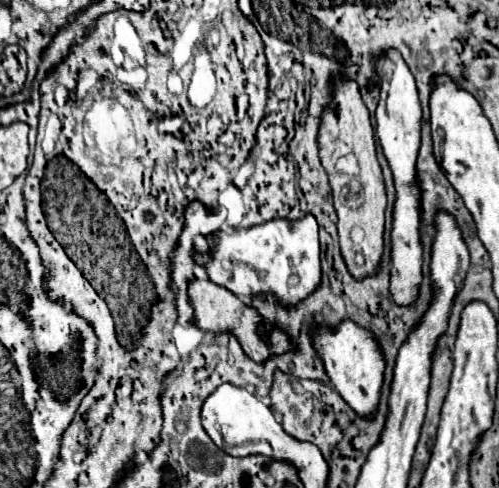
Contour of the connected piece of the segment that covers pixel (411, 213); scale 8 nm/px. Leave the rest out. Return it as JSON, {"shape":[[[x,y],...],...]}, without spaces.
{"shape":[[[389,50],[377,62],[377,74],[381,78],[381,100],[377,106],[377,136],[383,154],[389,162],[395,182],[395,202],[391,220],[391,268],[389,268],[389,292],[395,304],[413,304],[419,296],[423,280],[423,246],[421,246],[421,188],[417,180],[415,160],[421,146],[421,104],[417,96],[415,78],[397,50]]]}

